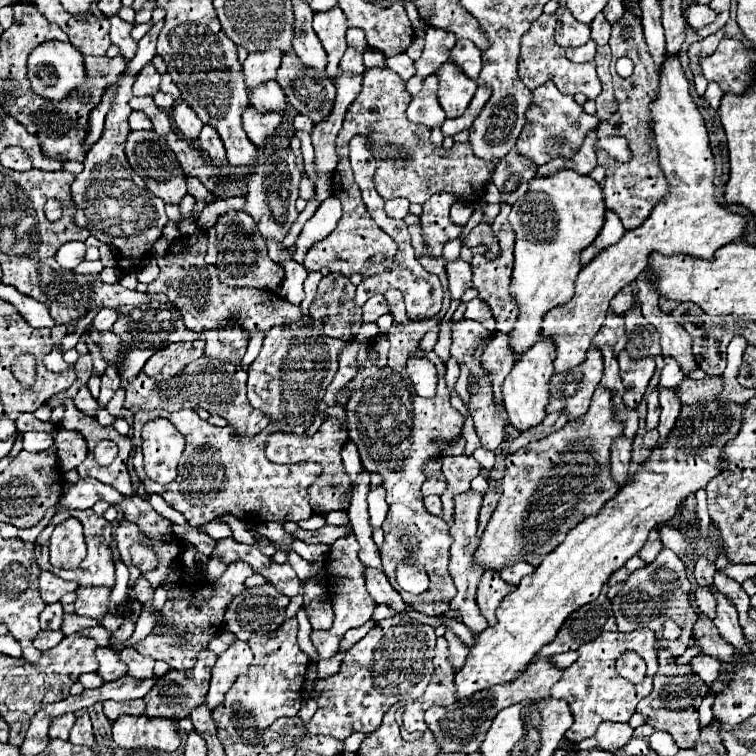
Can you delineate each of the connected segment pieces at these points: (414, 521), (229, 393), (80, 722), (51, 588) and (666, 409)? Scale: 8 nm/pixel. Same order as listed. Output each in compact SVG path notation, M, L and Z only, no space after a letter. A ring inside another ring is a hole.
M420 224L410 226L410 236L412 236L412 246L414 252L418 252L418 262L428 270L430 274L436 274L440 278L444 289L442 309L434 318L426 320L410 320L406 310L404 310L404 296L400 290L388 290L384 296L390 304L390 312L394 318L394 323L385 332L388 338L388 364L378 370L374 378L368 378L360 390L354 390L350 394L350 400L346 404L348 412L348 434L350 440L358 446L362 466L368 468L370 472L376 472L384 478L382 488L386 490L386 502L390 506L388 516L382 524L384 530L384 544L380 546L380 556L382 556L382 568L390 580L390 584L396 588L396 592L404 598L404 602L424 614L444 614L450 606L452 596L456 596L456 588L452 582L452 576L448 572L448 558L450 558L450 544L452 538L448 534L448 524L440 516L432 516L426 512L422 504L422 492L420 486L426 480L424 466L428 460L438 458L442 454L438 440L454 440L462 432L462 416L450 406L450 394L446 390L444 374L446 366L434 352L422 352L418 348L420 338L440 322L440 318L446 314L450 306L450 293L448 291L448 280L446 276L446 262L444 258L430 260L430 256L424 256L424 240L420 232ZM412 356L424 356L430 362L434 362L438 370L438 390L434 398L420 398L412 386L412 380L406 372L406 362ZM404 556L412 556L420 568L428 572L430 578L430 588L420 594L404 594L400 586L396 584L394 578L394 568L396 562L402 560Z
M200 356L196 362L188 364L176 380L170 380L162 386L158 386L152 378L146 374L138 374L138 378L130 384L126 384L126 400L124 408L138 412L142 410L154 410L154 408L164 408L168 412L180 410L180 408L204 408L210 414L216 414L228 420L228 426L234 428L234 434L240 438L254 438L268 426L268 416L262 416L262 412L256 412L248 404L246 398L246 378L248 374L240 368L240 364L224 364L220 360L208 360L206 356Z
M84 714L76 720L76 724L70 730L70 742L72 744L80 744L80 746L92 746L94 744L94 734L92 734L92 724L90 724L90 716Z
M42 572L40 574L40 596L46 604L58 602L64 594L74 592L78 588L76 582L66 582L58 576L54 576L52 572Z
M660 386L660 408L662 408L662 412L660 412L660 424L658 424L660 438L658 438L656 446L664 444L668 440L668 436L670 436L674 424L676 424L676 418L680 414L682 406L680 406L680 402L676 398L676 390L666 390L666 388Z

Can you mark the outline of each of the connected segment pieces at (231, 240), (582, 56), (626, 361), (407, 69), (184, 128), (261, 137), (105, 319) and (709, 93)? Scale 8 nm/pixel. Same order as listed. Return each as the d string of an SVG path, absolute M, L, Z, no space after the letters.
M230 210L218 216L216 222L216 246L218 246L218 274L220 280L228 286L246 286L246 288L262 288L276 290L284 278L284 270L268 258L266 242L260 236L252 216L242 210Z
M594 40L586 42L584 46L568 48L568 50L566 50L566 56L568 56L572 62L594 62L594 54L596 54L596 44L594 44Z
M622 352L618 356L618 362L620 362L620 376L626 386L624 404L628 404L628 408L636 408L654 374L654 360L632 360L626 352Z
M402 52L398 56L386 58L386 64L388 64L390 70L394 70L404 80L408 80L408 78L414 76L414 62L412 62L412 58L406 52Z
M184 102L174 104L174 122L176 122L176 128L182 134L182 138L196 144L204 124L200 122L196 112L188 104L184 104Z
M252 106L246 108L244 112L244 130L250 138L252 144L262 146L270 134L274 134L282 124L282 114L270 112L270 114L260 114Z
M102 308L102 310L96 314L96 318L94 318L94 322L92 322L92 328L94 328L94 330L110 330L112 324L116 322L116 318L118 318L118 314L116 314L112 308Z
M708 84L708 90L706 90L704 98L706 98L706 102L708 102L708 104L710 104L714 110L718 110L722 96L724 96L724 94L720 92L720 88L718 88L716 84Z

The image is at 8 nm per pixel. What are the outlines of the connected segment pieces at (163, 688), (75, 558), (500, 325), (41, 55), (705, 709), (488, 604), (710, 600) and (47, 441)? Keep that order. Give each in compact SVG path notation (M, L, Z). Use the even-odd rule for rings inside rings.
M200 654L198 662L190 670L170 670L162 678L156 678L156 684L152 690L144 696L146 702L146 716L150 718L168 718L168 720L182 720L190 716L190 712L204 704L204 696L208 692L208 682L210 682L210 670L216 662L216 654Z
M66 518L58 524L50 538L50 564L54 568L72 570L78 568L86 556L86 542L82 524L76 518Z
M500 204L500 214L492 222L492 228L496 228L496 236L498 236L498 244L500 244L500 256L490 260L486 256L486 246L476 246L472 250L472 254L474 254L474 258L472 258L472 276L474 276L472 286L480 292L480 298L490 304L492 314L496 318L496 330L498 332L510 332L514 328L514 322L516 322L518 312L520 312L514 296L508 290L510 280L512 280L512 268L514 268L514 230L508 222L508 214L510 214L510 206Z
M44 42L36 46L28 58L28 80L32 82L32 90L46 100L64 100L70 96L86 80L86 68L82 62L82 54L72 48L70 42Z
M708 692L706 698L700 704L700 724L702 724L702 728L708 726L712 722L712 718L714 718L714 714L712 714L712 698L714 696L716 696L714 692Z
M484 570L480 584L478 584L476 602L478 602L482 616L488 620L488 626L496 624L496 616L494 616L496 608L500 606L504 596L508 596L514 590L516 590L516 586L506 584L496 570Z
M696 588L694 592L694 602L702 614L712 618L716 614L716 600L708 588Z
M26 432L23 434L23 449L29 452L40 452L52 446L52 433Z

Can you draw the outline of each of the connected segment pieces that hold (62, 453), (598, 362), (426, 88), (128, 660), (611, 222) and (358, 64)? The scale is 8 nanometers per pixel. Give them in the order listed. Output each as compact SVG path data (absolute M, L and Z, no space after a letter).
M64 428L56 430L54 446L56 446L56 456L58 456L58 464L62 472L76 468L88 454L84 436L74 430L64 430Z
M588 348L586 360L576 368L554 374L550 380L550 402L546 406L546 414L566 412L568 420L576 420L584 416L588 410L590 398L602 376L602 356L598 348Z
M430 74L428 78L424 78L422 90L412 98L406 114L408 114L408 120L414 124L422 124L428 128L442 126L446 116L438 102L438 76L436 74Z
M124 648L118 654L118 658L122 664L126 664L128 676L132 676L132 678L152 678L154 676L152 668L154 668L156 660L142 656L140 652L136 652L136 648Z
M606 210L606 222L604 222L600 234L596 236L596 240L582 252L582 264L592 260L592 256L596 256L596 252L604 250L606 246L616 244L622 234L624 234L624 226L622 226L618 214L612 212L612 210Z
M346 48L342 60L340 60L340 72L350 72L350 74L362 74L366 68L362 64L362 54L356 52L354 48Z

